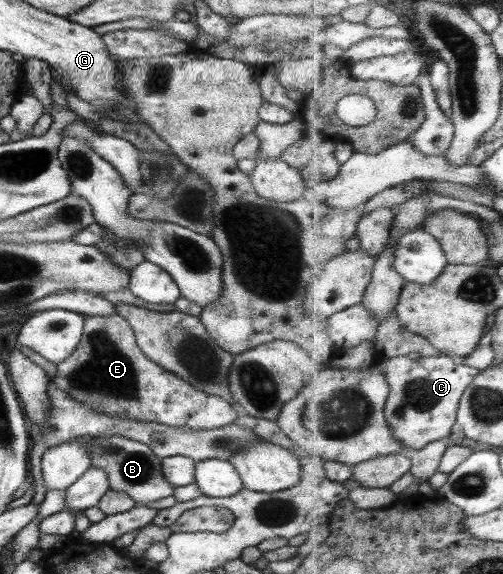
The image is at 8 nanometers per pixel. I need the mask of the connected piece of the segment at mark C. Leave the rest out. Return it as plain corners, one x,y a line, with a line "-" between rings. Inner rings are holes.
446,354
412,359
409,355
380,359
380,367
391,385
386,417
395,439
406,448
422,449
433,441
446,440
456,423
462,393
482,369
462,363

